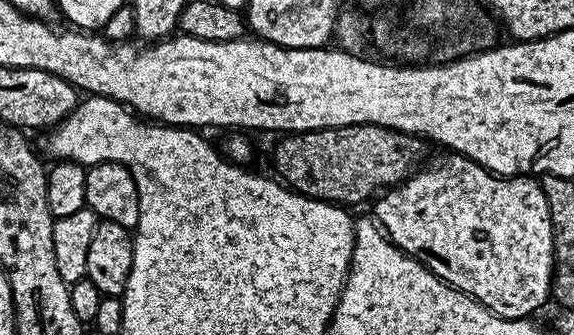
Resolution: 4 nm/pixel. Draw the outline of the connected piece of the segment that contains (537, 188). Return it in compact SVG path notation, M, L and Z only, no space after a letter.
M458 153L446 157L448 159L432 167L416 170L398 187L384 190L374 200L375 222L393 245L400 247L418 263L425 264L450 287L464 291L485 305L485 309L497 317L525 319L534 316L534 311L552 294L555 277L553 225L542 182L535 177L493 175L480 163L474 163Z

